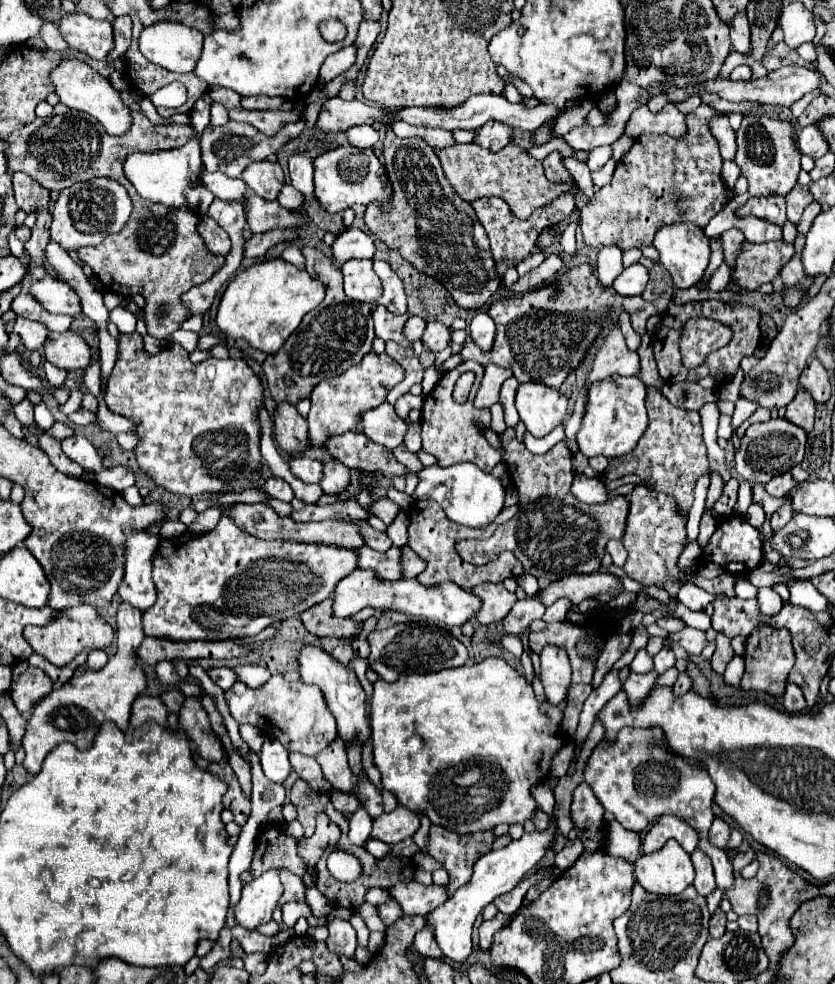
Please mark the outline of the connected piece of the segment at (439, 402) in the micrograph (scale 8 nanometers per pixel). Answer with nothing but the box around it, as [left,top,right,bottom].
[421,362,501,472]

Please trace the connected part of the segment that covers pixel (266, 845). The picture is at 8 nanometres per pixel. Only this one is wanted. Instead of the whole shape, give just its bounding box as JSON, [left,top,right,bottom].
[251,830,305,878]

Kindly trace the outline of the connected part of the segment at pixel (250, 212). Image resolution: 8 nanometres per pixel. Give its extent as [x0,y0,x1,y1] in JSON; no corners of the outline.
[247,194,307,232]

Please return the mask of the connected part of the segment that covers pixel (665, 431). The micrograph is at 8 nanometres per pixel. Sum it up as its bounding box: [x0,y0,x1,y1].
[605,386,709,516]

